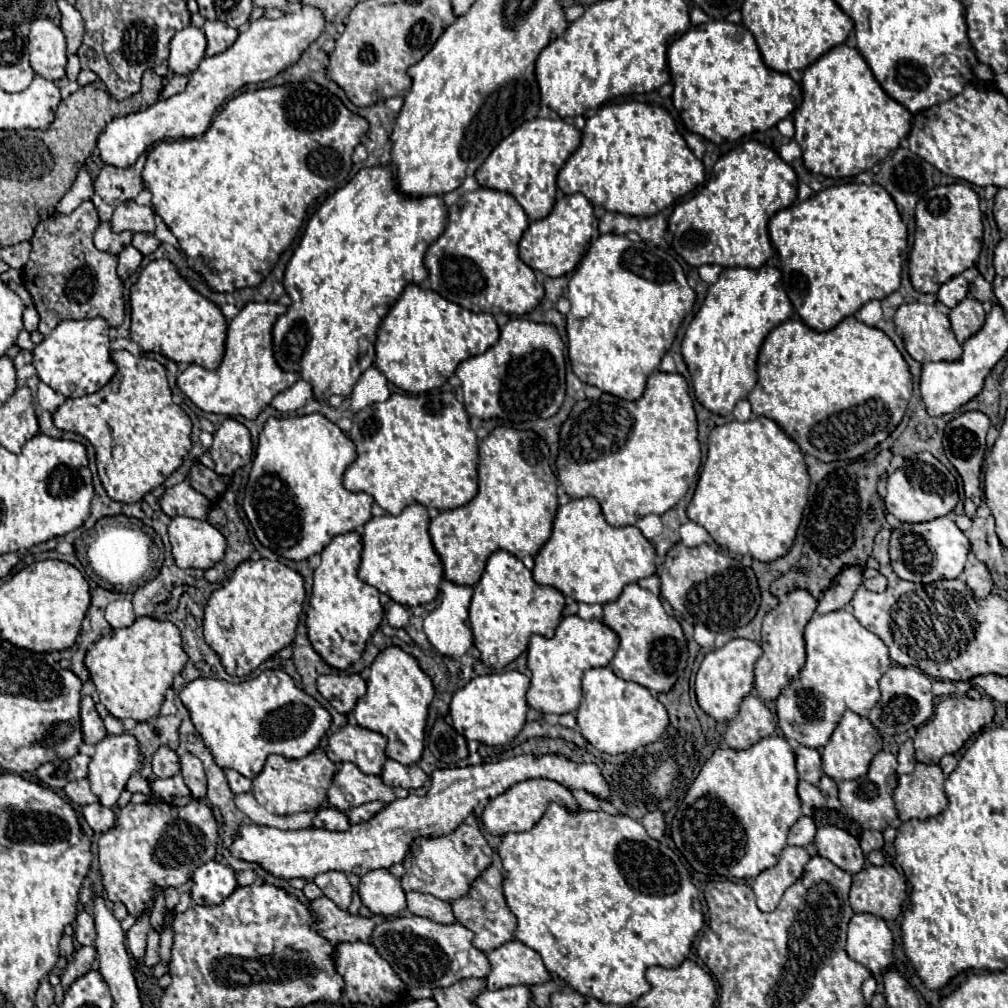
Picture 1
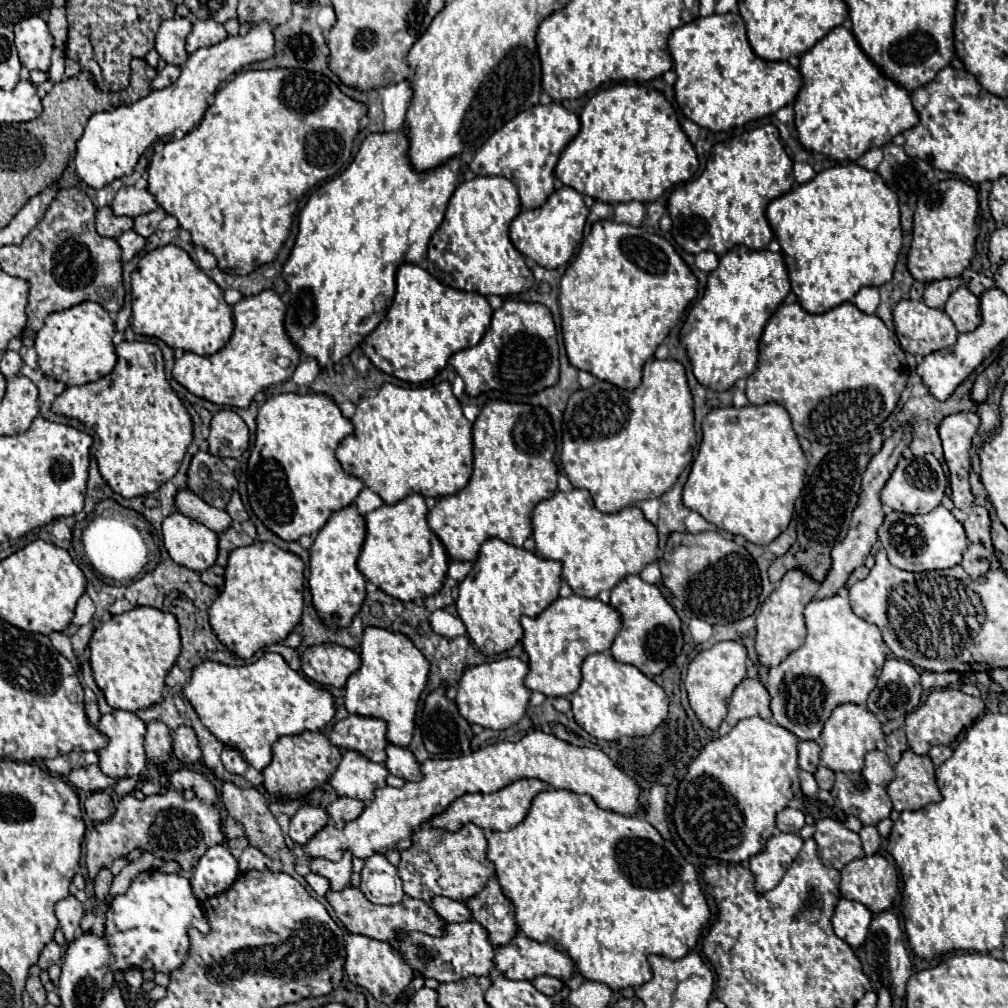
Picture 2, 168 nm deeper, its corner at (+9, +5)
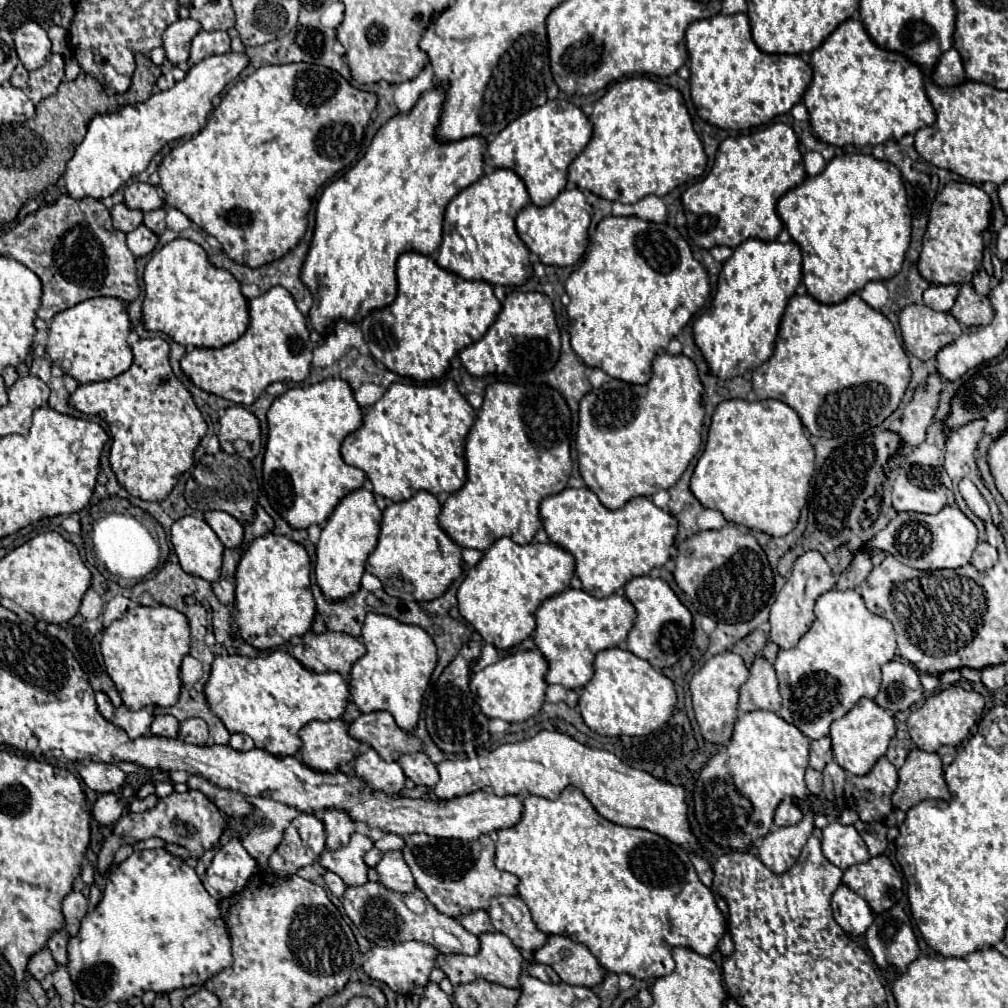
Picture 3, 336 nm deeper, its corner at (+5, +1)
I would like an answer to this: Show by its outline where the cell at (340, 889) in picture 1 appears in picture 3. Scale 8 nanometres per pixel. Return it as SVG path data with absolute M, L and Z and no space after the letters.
M354 833L350 837L350 843L336 849L336 851L324 851L318 859L318 863L326 869L326 871L332 871L336 873L346 885L364 885L368 879L366 879L366 873L368 873L368 867L362 859L362 855L372 847L374 843L360 835L360 833Z

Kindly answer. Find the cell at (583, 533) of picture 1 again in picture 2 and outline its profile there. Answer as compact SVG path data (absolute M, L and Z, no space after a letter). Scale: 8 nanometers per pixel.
M574 489L568 493L556 491L550 499L540 501L532 511L532 527L536 539L536 553L544 559L562 563L562 579L570 583L572 591L580 597L598 597L600 591L612 589L626 575L640 573L648 563L656 561L658 531L638 507L624 507L618 513L602 513L596 509L592 495L586 489Z

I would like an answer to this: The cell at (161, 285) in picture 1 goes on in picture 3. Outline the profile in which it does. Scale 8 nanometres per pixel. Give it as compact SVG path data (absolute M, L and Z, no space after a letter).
M188 239L166 243L146 263L144 293L146 331L162 331L184 347L218 349L236 341L248 327L248 301L240 293L240 283L228 271L210 265L206 251Z

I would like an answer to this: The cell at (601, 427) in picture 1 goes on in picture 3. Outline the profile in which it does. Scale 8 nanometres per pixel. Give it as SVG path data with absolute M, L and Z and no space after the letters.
M658 353L652 363L652 379L644 387L612 379L582 397L578 417L576 453L580 475L586 487L598 495L600 503L614 511L634 497L652 497L660 489L670 489L700 449L704 407L696 365L686 355Z

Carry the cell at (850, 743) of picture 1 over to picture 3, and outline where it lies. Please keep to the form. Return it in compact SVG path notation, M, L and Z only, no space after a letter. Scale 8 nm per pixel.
M860 699L844 717L836 719L836 723L832 723L830 727L834 759L844 771L852 775L866 775L874 767L874 763L886 753L888 743L894 735L896 735L894 717L888 715L874 701Z

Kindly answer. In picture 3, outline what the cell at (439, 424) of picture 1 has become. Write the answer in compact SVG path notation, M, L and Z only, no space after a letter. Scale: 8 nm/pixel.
M446 381L446 389L440 385L404 385L392 383L382 399L378 399L364 413L364 423L358 431L348 435L342 443L342 459L366 473L374 485L374 493L394 503L410 499L418 491L432 495L456 493L466 483L466 437L476 419L476 411L468 405L466 397L458 393L454 381Z

